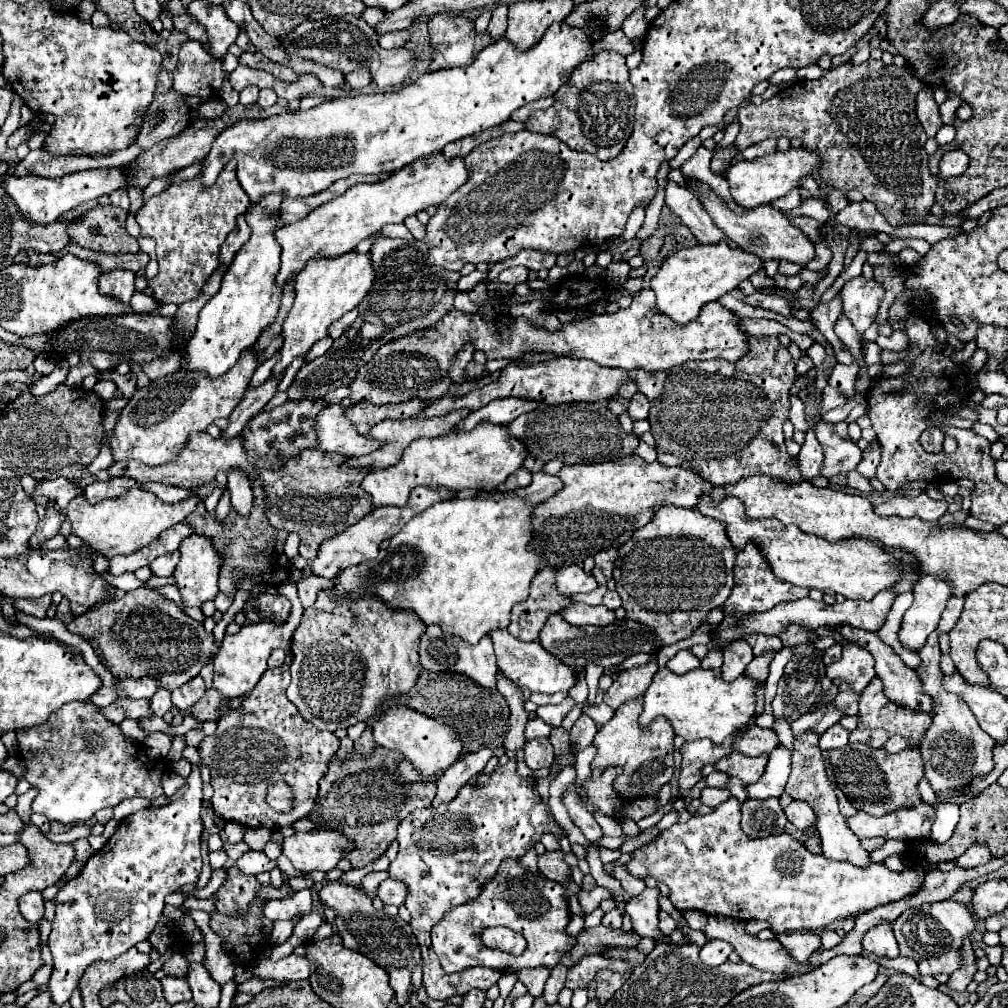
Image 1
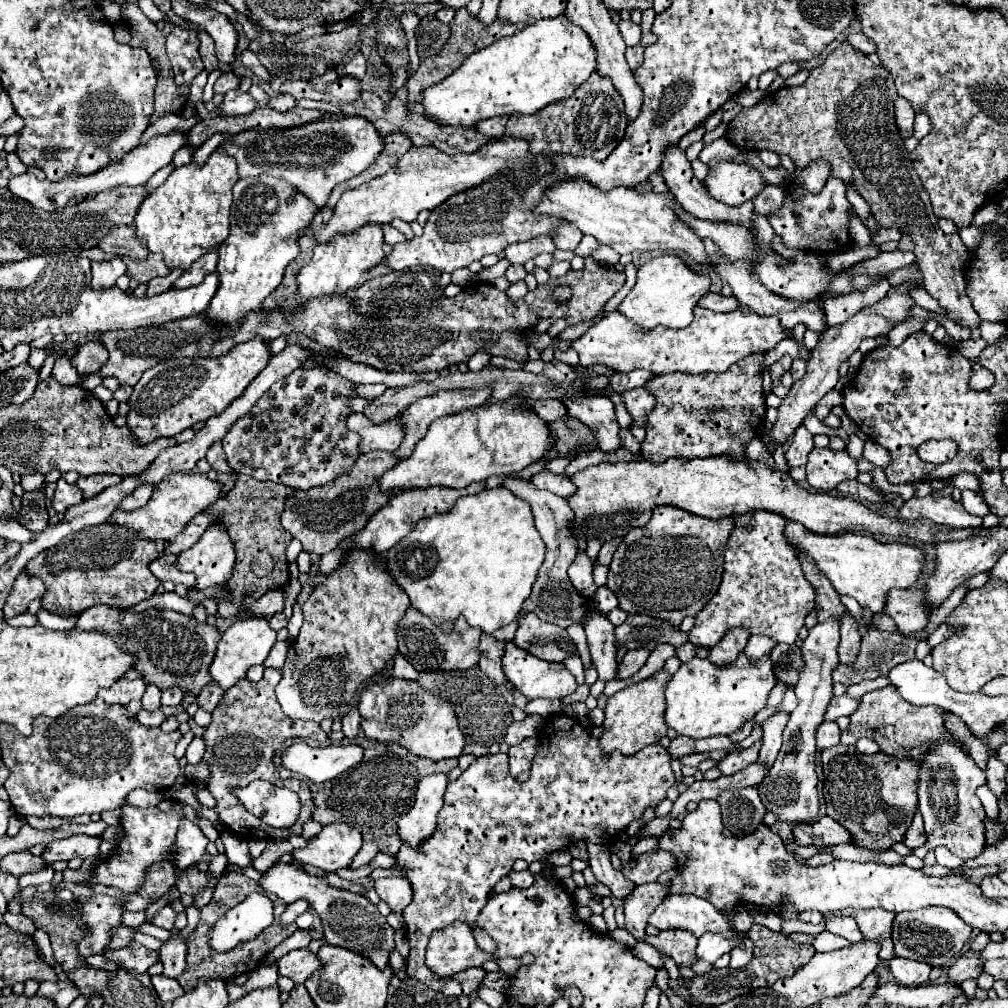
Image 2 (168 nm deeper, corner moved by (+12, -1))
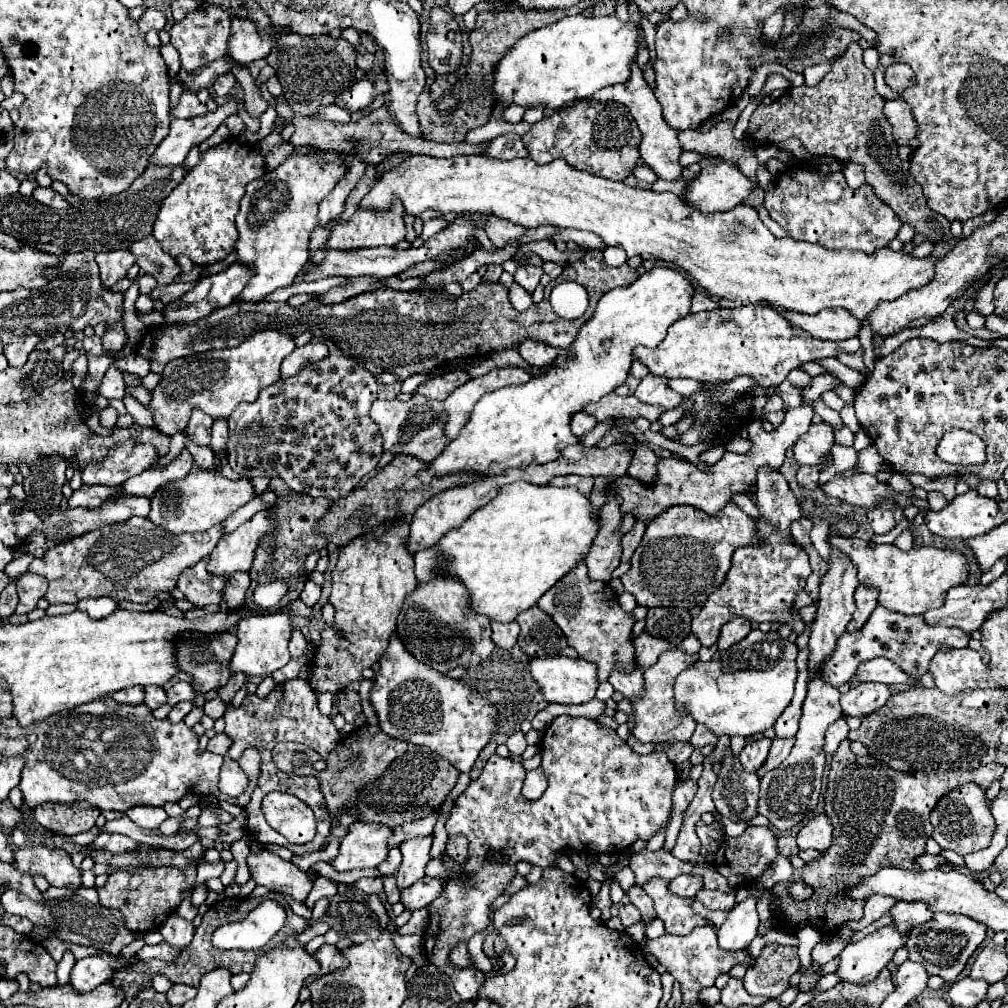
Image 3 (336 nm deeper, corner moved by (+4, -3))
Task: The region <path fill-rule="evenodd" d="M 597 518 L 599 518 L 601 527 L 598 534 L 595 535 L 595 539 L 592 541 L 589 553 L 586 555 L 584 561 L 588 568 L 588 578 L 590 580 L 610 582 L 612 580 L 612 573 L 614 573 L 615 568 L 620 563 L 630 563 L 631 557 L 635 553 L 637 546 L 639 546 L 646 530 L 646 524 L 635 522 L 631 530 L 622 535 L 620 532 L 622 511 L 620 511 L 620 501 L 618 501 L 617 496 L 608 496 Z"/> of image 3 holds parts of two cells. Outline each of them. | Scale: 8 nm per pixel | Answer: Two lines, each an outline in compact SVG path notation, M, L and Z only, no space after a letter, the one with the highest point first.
M608 496L597 516L601 527L592 541L584 561L588 568L588 578L593 581L610 582L612 573L622 558L622 511L617 496Z
M635 522L631 530L622 535L620 541L622 545L622 558L620 558L620 563L630 563L631 557L635 553L637 546L639 546L645 530L646 524Z

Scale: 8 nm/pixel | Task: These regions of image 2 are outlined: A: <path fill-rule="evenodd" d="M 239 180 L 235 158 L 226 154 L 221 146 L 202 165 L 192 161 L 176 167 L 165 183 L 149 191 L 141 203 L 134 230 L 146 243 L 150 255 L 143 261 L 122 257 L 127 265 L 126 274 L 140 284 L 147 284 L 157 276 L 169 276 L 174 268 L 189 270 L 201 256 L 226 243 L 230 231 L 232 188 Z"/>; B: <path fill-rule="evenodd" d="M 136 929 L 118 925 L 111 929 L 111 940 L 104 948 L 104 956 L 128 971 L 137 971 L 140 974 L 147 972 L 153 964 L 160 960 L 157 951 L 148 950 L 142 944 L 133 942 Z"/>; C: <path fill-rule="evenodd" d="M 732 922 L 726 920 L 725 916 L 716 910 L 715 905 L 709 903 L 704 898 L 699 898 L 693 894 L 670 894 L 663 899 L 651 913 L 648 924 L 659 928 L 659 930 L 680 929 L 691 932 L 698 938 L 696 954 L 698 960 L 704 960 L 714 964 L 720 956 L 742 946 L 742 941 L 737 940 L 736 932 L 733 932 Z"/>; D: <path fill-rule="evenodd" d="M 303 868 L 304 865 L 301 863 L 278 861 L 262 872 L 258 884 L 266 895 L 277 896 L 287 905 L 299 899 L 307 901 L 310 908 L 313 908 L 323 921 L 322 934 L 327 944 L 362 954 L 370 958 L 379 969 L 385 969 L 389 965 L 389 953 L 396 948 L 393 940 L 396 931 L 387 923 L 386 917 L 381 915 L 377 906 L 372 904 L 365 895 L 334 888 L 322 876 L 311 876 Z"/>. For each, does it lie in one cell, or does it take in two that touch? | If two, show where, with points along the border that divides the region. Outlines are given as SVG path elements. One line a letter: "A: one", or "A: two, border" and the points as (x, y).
A: two, border (150, 253), (159, 252), (163, 256), (164, 263), (171, 269)
B: two, border (132, 942), (116, 949), (104, 951)
C: two, border (698, 939), (706, 931), (712, 931), (728, 936), (738, 946)
D: one

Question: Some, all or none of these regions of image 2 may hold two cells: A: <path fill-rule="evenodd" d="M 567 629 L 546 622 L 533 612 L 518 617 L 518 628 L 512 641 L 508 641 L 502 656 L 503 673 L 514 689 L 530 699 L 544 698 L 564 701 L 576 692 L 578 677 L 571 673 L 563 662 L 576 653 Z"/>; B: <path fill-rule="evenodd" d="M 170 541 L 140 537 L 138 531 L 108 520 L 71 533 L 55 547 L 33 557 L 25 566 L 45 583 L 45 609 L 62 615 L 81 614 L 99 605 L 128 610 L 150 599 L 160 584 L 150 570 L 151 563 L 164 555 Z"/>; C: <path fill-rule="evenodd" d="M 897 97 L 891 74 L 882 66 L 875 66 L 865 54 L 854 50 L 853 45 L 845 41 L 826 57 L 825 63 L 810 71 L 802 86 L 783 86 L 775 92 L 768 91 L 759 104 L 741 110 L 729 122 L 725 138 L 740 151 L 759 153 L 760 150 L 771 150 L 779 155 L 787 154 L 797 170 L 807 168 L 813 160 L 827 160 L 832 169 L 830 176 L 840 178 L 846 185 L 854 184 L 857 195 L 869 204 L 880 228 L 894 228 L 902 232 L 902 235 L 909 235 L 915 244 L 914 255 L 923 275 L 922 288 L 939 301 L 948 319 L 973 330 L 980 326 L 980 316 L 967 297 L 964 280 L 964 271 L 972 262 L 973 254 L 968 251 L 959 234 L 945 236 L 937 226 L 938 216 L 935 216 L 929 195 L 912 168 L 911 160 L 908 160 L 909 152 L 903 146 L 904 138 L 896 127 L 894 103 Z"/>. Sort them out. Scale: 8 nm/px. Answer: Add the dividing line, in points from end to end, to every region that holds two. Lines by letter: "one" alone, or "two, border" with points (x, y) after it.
A: two, border (513, 641), (515, 646), (536, 655), (540, 659), (562, 663)
B: one
C: one

